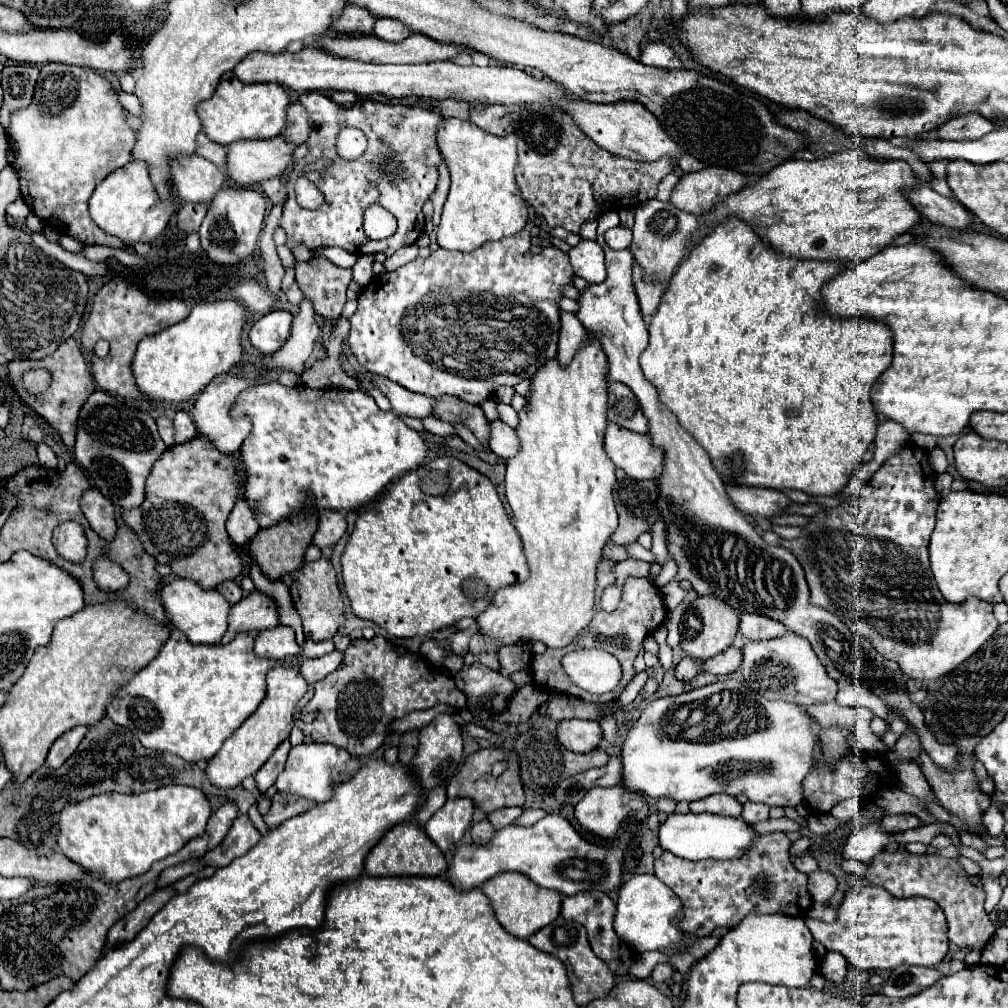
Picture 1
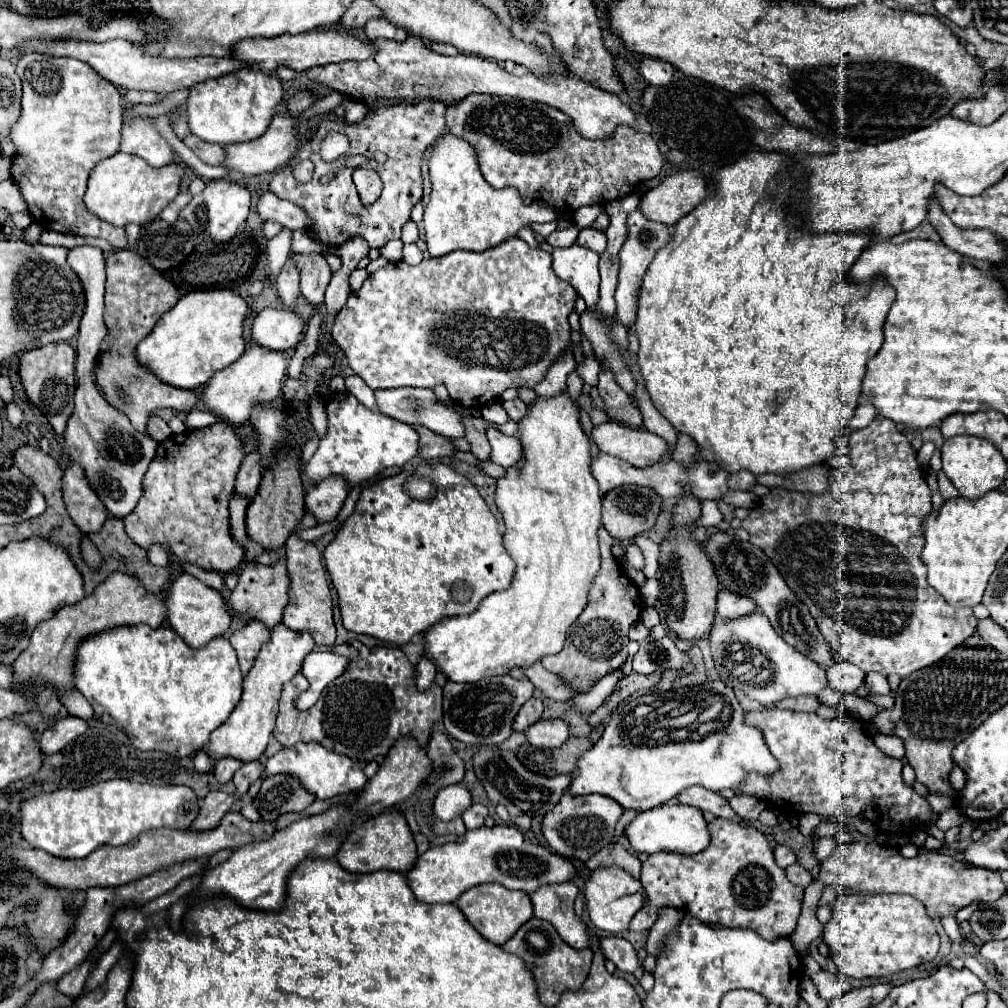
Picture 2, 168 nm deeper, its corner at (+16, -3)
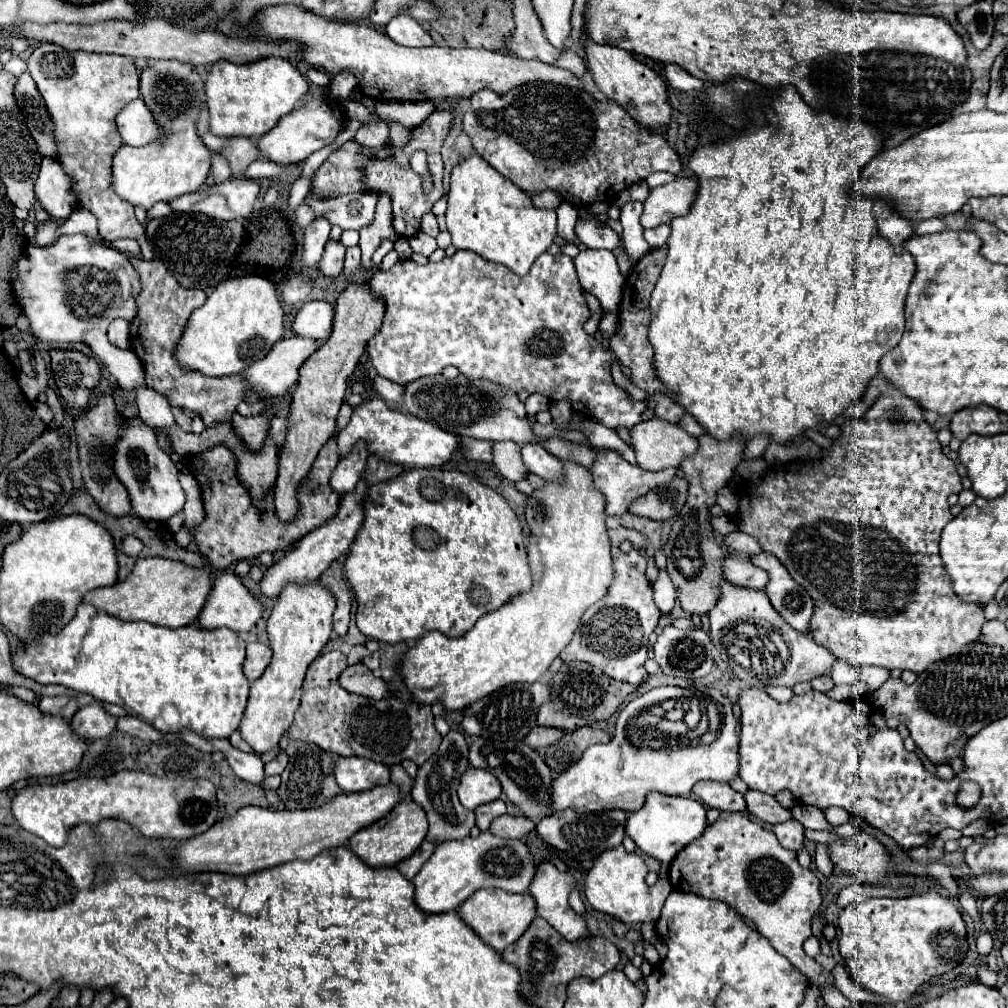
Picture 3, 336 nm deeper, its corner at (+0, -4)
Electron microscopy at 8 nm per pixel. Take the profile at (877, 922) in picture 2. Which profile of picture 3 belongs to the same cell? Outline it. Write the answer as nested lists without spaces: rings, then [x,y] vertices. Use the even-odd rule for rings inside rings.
[[[924,893],[924,895],[910,895],[910,897],[878,897],[866,899],[862,903],[853,903],[840,913],[840,955],[844,957],[854,981],[868,991],[874,991],[886,997],[890,1003],[906,1001],[922,983],[930,977],[942,975],[954,969],[966,955],[966,925],[948,899],[938,893]]]

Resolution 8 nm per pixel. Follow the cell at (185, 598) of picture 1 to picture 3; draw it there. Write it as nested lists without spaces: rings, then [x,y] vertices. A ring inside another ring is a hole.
[[[218,573],[208,599],[198,615],[202,629],[232,629],[248,633],[262,617],[262,605],[242,585],[234,573]]]

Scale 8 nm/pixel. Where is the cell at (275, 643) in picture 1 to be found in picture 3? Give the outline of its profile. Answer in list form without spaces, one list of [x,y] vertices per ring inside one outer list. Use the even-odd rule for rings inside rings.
[[[260,641],[248,643],[246,645],[246,663],[244,663],[244,673],[248,681],[256,681],[264,669],[270,665],[272,659],[272,649],[268,645],[262,645]]]

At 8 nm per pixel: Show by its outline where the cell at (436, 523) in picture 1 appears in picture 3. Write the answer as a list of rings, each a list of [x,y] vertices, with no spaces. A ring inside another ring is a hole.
[[[436,467],[406,469],[396,479],[392,479],[388,483],[372,485],[368,489],[368,495],[366,495],[366,501],[364,501],[364,523],[362,523],[354,543],[350,545],[344,571],[346,571],[346,577],[348,577],[354,593],[356,593],[356,603],[358,603],[356,625],[358,625],[358,629],[366,637],[376,639],[376,641],[384,641],[384,643],[416,641],[416,639],[424,637],[430,631],[442,631],[448,637],[460,637],[466,631],[470,631],[482,615],[486,615],[488,611],[496,611],[510,597],[514,597],[522,591],[528,591],[532,587],[532,575],[530,575],[530,567],[528,567],[522,527],[516,519],[516,513],[510,509],[510,505],[504,501],[504,497],[498,495],[494,489],[482,485],[474,477],[462,473],[462,471],[442,471],[442,469],[436,469]]]

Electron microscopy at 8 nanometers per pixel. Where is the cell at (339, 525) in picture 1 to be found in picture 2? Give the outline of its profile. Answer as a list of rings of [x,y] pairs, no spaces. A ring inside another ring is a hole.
[[[324,478],[320,486],[312,486],[306,492],[306,506],[318,522],[334,520],[348,496],[348,482],[344,478]]]

